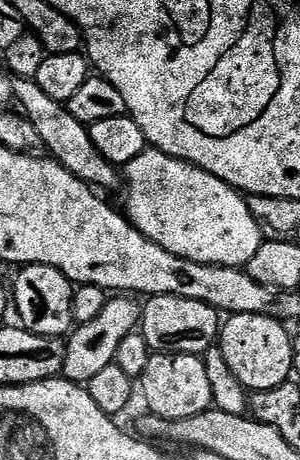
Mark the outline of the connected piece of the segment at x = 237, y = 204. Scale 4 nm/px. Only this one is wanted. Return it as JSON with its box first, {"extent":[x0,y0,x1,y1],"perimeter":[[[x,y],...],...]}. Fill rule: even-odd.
{"extent":[122,146,262,268],"perimeter":[[[149,146],[142,154],[138,154],[138,158],[134,158],[134,162],[123,165],[122,180],[126,188],[128,184],[128,221],[143,236],[158,242],[162,250],[170,250],[170,254],[178,254],[190,262],[223,268],[244,268],[250,258],[258,254],[262,243],[258,222],[254,214],[250,214],[247,199],[226,182],[222,182],[222,178],[214,178],[214,174],[198,166],[187,164],[185,160]]]}

